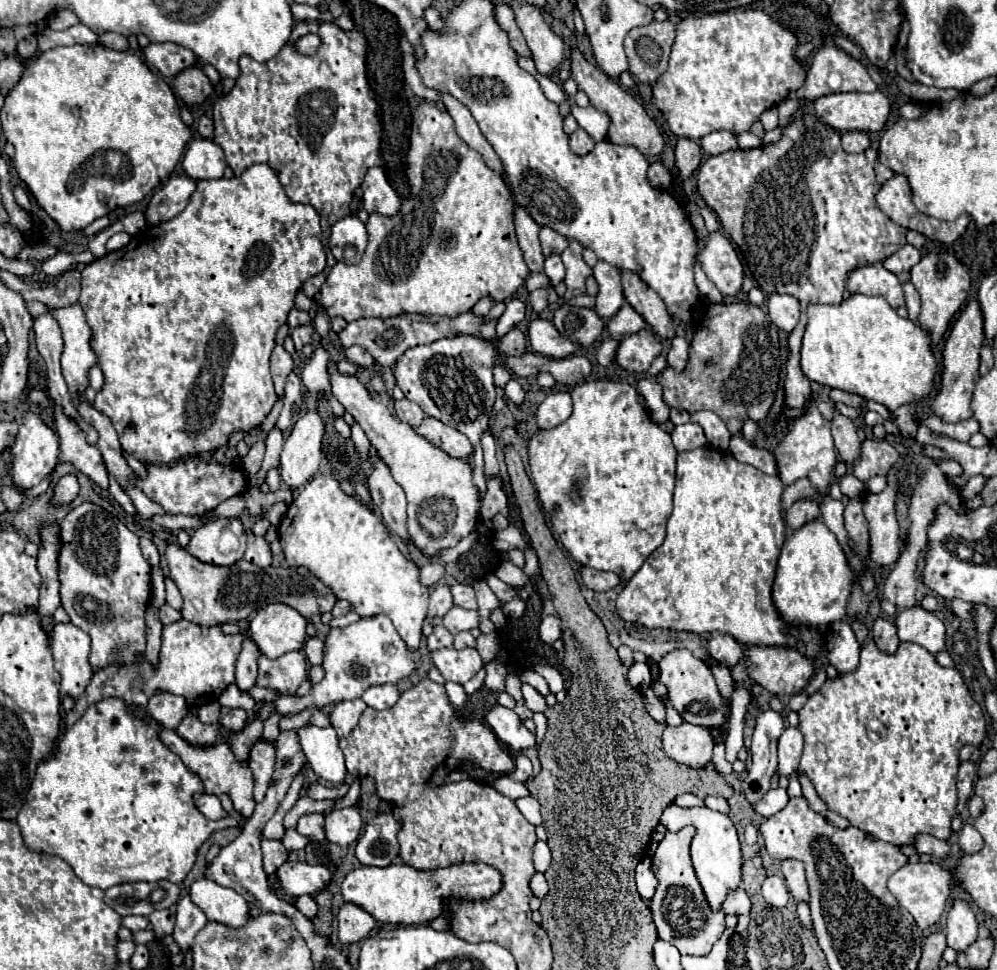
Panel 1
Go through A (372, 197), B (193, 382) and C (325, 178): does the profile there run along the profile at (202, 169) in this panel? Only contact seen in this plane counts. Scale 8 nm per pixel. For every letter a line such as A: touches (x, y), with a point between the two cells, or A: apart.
A: apart
B: touches (210, 178)
C: touches (222, 150)

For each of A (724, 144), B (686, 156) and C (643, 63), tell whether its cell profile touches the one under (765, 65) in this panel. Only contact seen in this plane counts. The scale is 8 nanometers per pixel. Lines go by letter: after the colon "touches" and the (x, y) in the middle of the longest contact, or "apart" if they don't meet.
A: touches (718, 130)
B: touches (689, 137)
C: touches (669, 55)

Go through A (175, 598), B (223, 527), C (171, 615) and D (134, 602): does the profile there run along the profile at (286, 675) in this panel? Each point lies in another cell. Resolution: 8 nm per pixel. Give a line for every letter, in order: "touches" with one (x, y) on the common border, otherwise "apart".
A: apart
B: apart
C: apart
D: apart

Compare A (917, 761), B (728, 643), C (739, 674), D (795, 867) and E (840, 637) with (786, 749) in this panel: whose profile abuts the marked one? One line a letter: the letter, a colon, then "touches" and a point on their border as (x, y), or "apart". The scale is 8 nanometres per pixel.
A: touches (803, 747)
B: apart
C: apart
D: apart
E: apart

